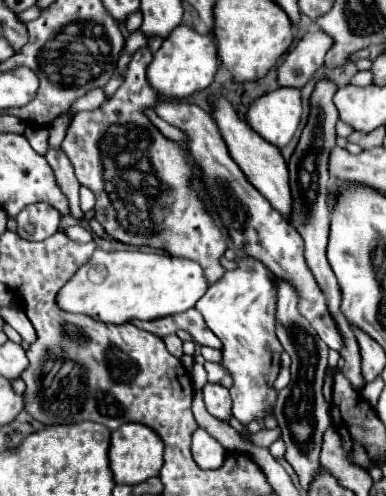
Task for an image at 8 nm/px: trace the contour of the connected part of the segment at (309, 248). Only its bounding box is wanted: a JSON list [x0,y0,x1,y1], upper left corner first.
[289,78,363,390]

